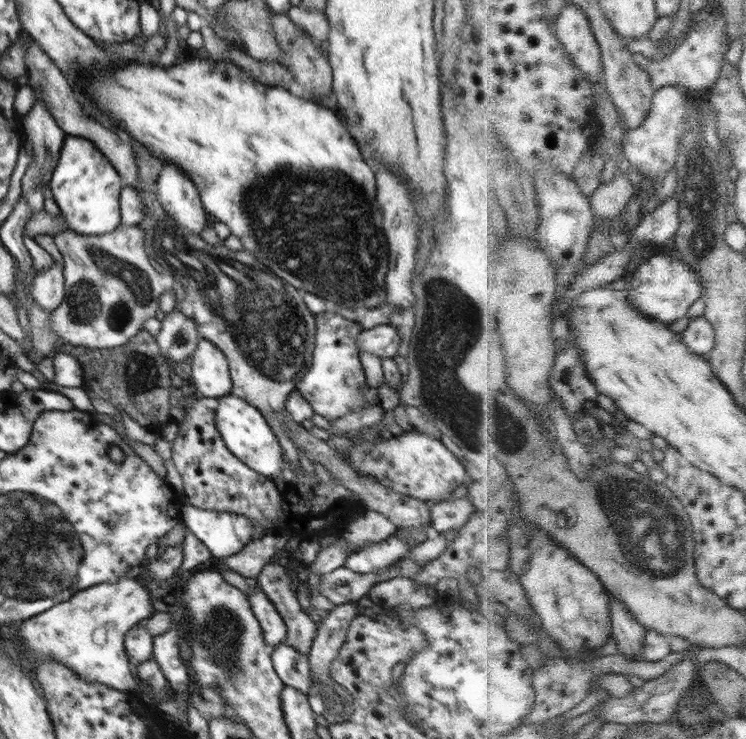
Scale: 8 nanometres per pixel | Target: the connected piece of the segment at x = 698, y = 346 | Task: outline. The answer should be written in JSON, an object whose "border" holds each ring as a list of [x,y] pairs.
{"border":[[[706,315],[690,321],[683,334],[689,348],[697,354],[710,358],[717,349],[717,327]]]}

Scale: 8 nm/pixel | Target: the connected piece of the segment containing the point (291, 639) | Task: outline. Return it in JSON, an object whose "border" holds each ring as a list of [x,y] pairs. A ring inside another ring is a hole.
{"border":[[[278,552],[270,561],[266,562],[260,574],[255,578],[255,581],[260,590],[262,590],[270,599],[270,602],[274,604],[278,614],[280,614],[282,620],[285,622],[287,628],[285,643],[297,651],[300,651],[302,656],[309,658],[312,641],[314,641],[318,628],[314,620],[302,610],[302,606],[300,606],[297,599],[297,594],[292,591],[292,578],[290,577],[290,570],[288,570],[288,568],[284,566],[284,562],[282,562],[283,555],[282,552]]]}

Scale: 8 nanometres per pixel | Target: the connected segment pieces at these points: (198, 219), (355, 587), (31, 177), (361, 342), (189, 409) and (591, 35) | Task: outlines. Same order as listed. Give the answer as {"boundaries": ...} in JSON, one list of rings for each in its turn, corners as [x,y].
{"boundaries":[[[[164,161],[156,186],[156,197],[163,210],[184,226],[189,234],[199,235],[207,225],[206,214],[198,189],[190,177],[176,165]]],[[[340,567],[322,576],[315,595],[326,596],[336,605],[357,602],[367,596],[370,588],[376,583],[387,581],[398,575],[400,575],[400,571],[398,572],[396,569],[362,574],[354,572],[348,567]]],[[[34,89],[34,105],[32,109],[26,113],[26,115],[21,117],[21,123],[23,124],[23,132],[26,140],[32,142],[32,161],[28,165],[28,169],[22,177],[22,195],[28,199],[28,205],[31,208],[31,214],[29,215],[29,220],[33,214],[37,212],[42,212],[49,207],[46,205],[44,199],[44,188],[49,185],[50,179],[52,178],[52,173],[54,172],[56,163],[58,163],[58,154],[62,148],[62,142],[66,138],[65,132],[60,128],[60,125],[56,123],[56,119],[52,117],[46,101],[42,99],[42,91]]],[[[391,324],[364,328],[357,339],[360,352],[372,353],[379,358],[394,358],[398,354],[400,344],[402,336]]],[[[197,392],[184,400],[184,404],[182,404],[184,410],[186,410],[184,420],[177,423],[178,433],[174,442],[172,442],[172,460],[176,470],[182,477],[184,483],[183,494],[186,496],[188,504],[206,510],[237,513],[246,516],[254,524],[260,524],[262,528],[269,530],[269,534],[275,533],[276,528],[273,527],[276,526],[276,520],[282,514],[282,504],[284,503],[281,492],[277,490],[272,479],[258,474],[258,472],[246,466],[226,448],[220,431],[216,428],[214,411],[202,405],[202,402],[200,402],[201,397]]],[[[567,3],[557,17],[555,29],[570,55],[576,59],[578,67],[589,74],[592,83],[598,82],[602,70],[605,70],[603,48],[588,11],[578,3]]]]}

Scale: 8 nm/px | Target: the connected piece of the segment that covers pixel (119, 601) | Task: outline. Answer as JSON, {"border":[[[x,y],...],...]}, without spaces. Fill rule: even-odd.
{"border":[[[120,577],[116,582],[102,582],[78,591],[72,598],[25,620],[17,630],[17,638],[36,657],[56,659],[87,682],[97,682],[125,694],[141,685],[125,650],[124,637],[140,620],[155,612],[150,592],[142,582]]]}

